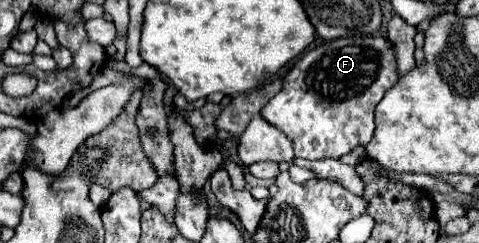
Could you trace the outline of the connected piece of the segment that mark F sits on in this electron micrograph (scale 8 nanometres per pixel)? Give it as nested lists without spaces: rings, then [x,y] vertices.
[[[343,37],[335,39],[323,45],[317,45],[315,49],[307,51],[283,77],[281,91],[261,109],[261,117],[275,125],[279,131],[283,131],[295,151],[295,159],[339,159],[345,153],[351,153],[357,145],[367,145],[375,131],[375,107],[399,79],[397,73],[397,59],[393,49],[389,47],[385,37]]]

